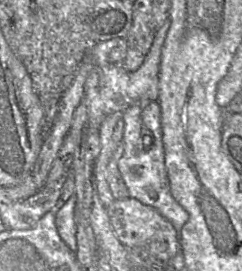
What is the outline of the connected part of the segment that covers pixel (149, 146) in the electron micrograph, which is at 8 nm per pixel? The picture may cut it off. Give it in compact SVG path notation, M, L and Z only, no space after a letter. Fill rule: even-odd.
M147 101L144 105L134 104L123 113L124 153L118 162L119 172L129 191L129 196L141 203L154 207L180 233L188 221L188 212L174 199L165 166L165 153L162 139L161 110L158 102ZM149 189L157 192L157 198L149 195Z

